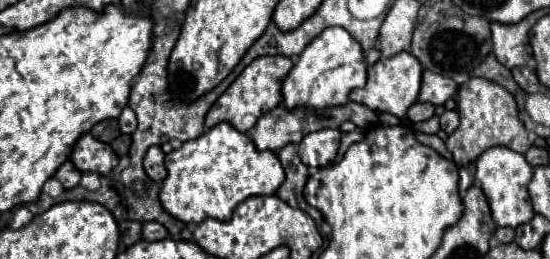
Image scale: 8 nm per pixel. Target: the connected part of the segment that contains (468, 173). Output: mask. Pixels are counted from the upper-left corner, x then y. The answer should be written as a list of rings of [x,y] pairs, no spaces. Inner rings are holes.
[[[474,164],[460,168],[460,190],[466,192],[474,184]]]

